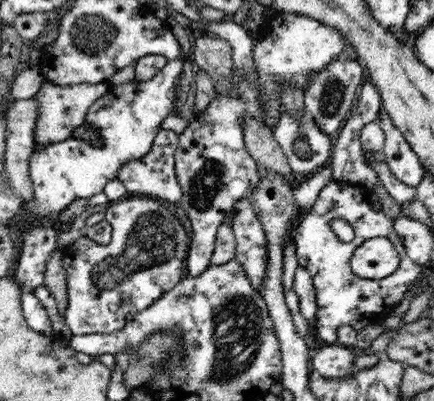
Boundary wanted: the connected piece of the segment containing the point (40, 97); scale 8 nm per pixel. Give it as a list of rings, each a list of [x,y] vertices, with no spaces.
[[[47,81],[42,83],[39,91],[33,96],[37,102],[38,117],[34,131],[34,149],[72,137],[74,130],[85,123],[89,106],[110,87],[108,83],[70,86],[58,86]]]

